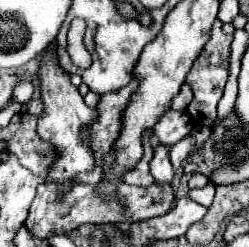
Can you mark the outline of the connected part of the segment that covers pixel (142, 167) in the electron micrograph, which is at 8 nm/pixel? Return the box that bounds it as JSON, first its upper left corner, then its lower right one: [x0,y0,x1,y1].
[122,130,154,186]

